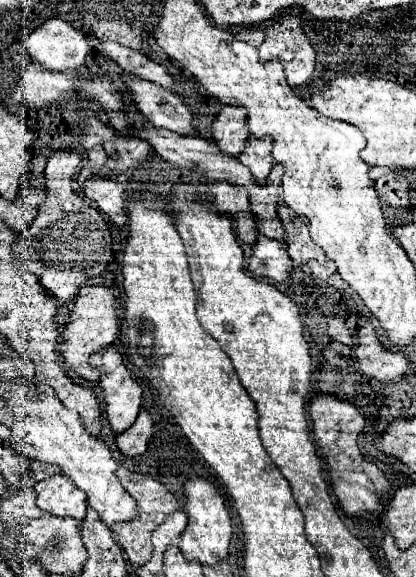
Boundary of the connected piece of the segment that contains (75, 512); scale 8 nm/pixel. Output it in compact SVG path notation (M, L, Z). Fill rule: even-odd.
M56 474L42 482L36 482L36 504L40 510L62 516L82 520L86 516L86 494L78 490L66 476Z

